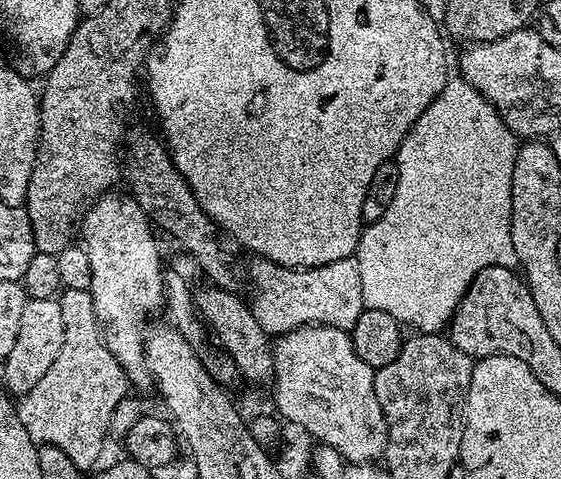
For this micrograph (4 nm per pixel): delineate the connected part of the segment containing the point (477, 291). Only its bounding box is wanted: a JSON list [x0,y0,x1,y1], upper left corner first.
[448,267,543,357]

